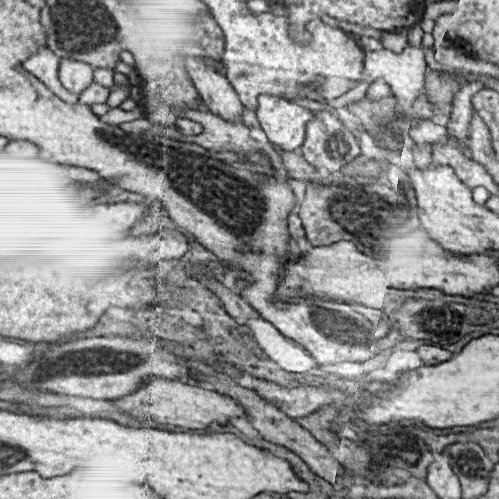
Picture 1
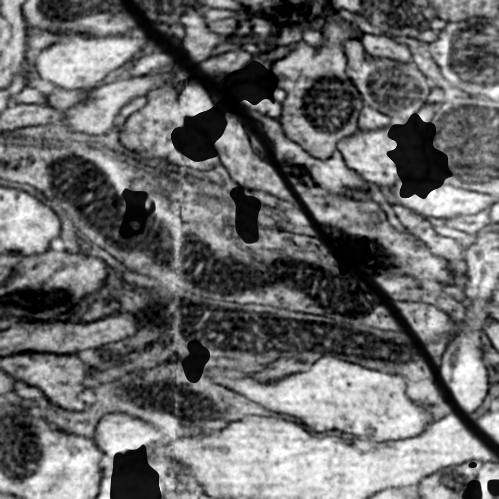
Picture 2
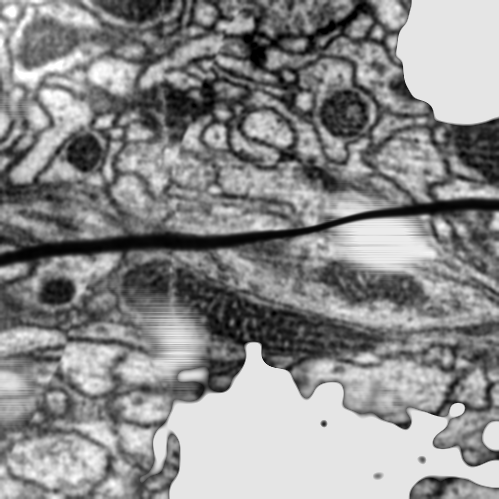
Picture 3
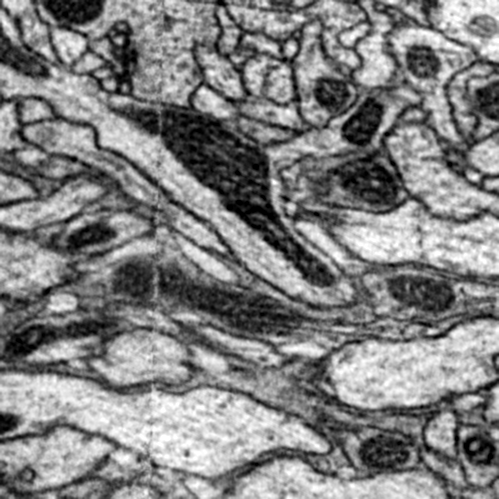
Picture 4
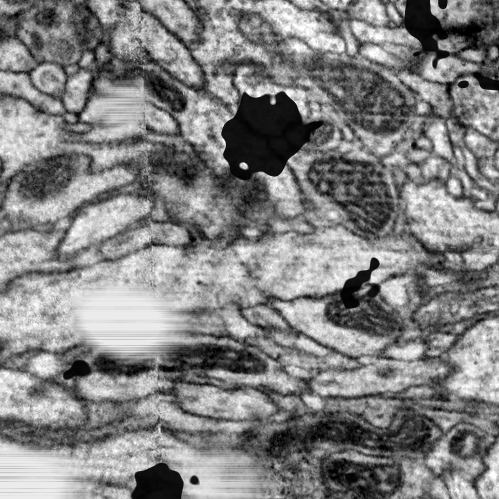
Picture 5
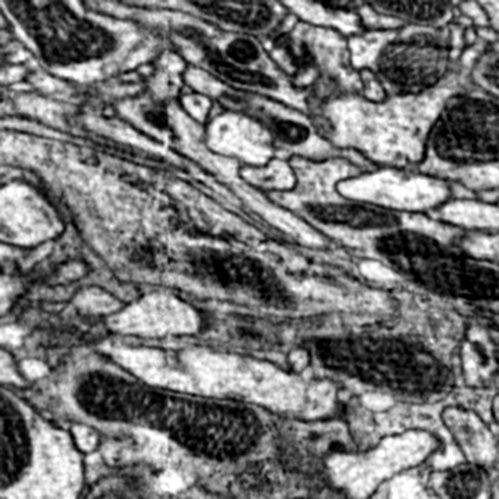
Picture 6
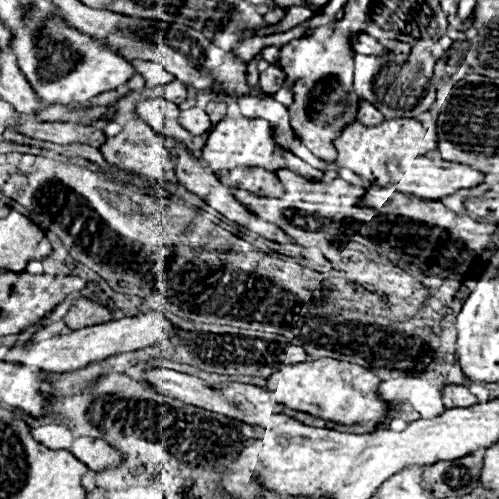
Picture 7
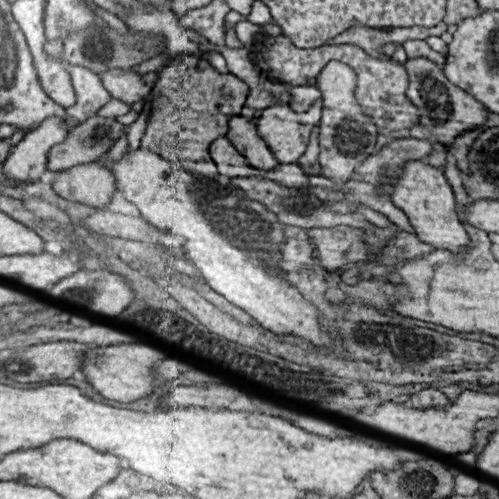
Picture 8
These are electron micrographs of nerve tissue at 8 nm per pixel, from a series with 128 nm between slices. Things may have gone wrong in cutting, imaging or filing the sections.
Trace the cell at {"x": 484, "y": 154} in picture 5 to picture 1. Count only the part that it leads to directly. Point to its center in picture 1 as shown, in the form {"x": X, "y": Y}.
{"x": 480, "y": 139}

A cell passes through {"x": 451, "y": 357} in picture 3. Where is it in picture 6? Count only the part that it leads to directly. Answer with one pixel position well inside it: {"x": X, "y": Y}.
{"x": 471, "y": 434}

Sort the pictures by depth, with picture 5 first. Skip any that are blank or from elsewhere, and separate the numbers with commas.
5, 1, 4, 8, 3, 2, 7, 6

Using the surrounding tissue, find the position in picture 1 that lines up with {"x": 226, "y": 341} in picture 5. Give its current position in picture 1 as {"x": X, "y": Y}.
{"x": 224, "y": 352}

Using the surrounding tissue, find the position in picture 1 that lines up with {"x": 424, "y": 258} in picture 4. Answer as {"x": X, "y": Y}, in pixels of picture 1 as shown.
{"x": 432, "y": 280}

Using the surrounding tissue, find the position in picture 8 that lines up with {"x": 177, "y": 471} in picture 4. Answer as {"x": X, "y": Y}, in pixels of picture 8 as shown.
{"x": 195, "y": 494}

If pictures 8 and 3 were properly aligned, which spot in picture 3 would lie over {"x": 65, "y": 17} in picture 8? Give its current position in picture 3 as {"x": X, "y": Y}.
{"x": 39, "y": 42}

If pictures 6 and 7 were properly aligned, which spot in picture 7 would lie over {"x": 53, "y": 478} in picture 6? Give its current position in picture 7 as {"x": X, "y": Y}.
{"x": 47, "y": 491}

